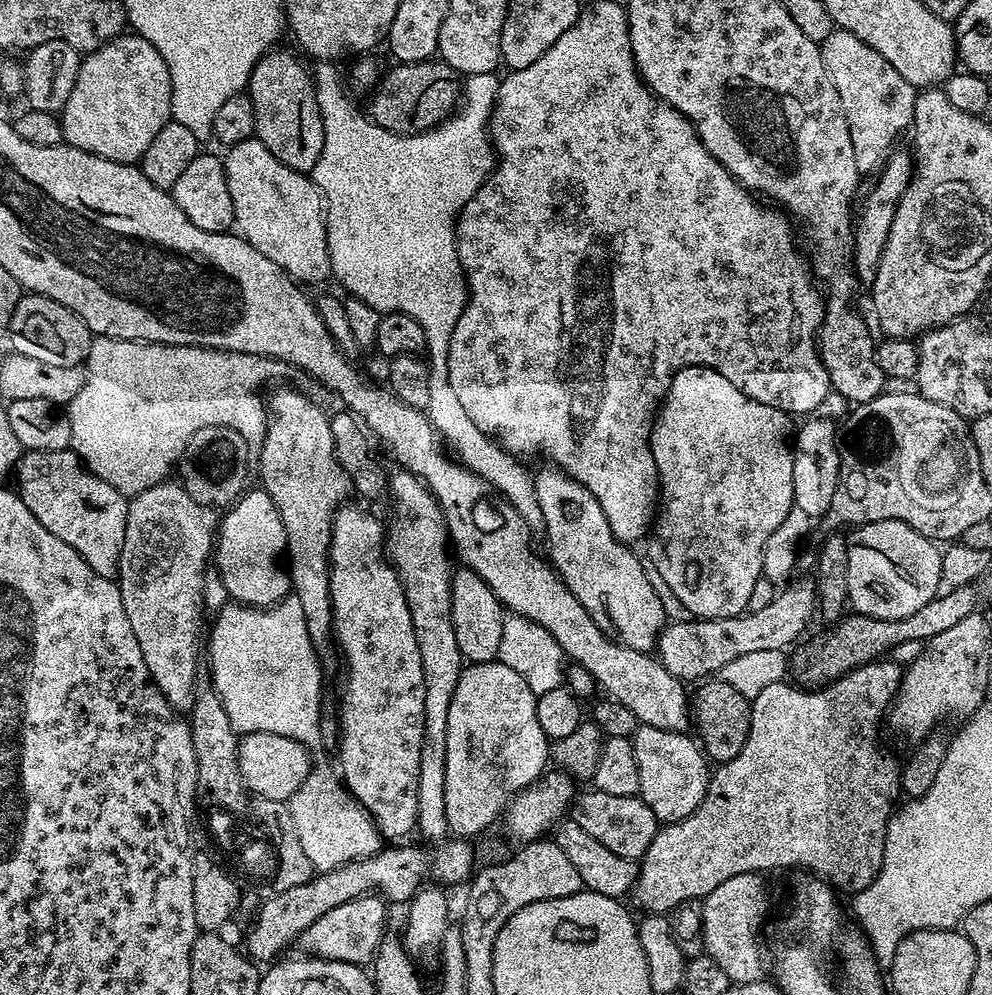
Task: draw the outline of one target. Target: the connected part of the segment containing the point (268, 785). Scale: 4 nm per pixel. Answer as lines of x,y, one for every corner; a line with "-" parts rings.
245,732
239,737
237,766
245,789
260,796
261,801
279,800
288,802
305,782
314,760
308,757
309,749
294,738
269,732

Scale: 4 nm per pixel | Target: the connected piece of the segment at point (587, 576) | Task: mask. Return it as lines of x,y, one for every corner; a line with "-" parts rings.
544,466
540,473
535,473
534,481
537,494
538,504
542,508
542,518
545,519
545,532
543,539
548,540
547,559
553,568
556,569
556,575
564,581
565,586
574,594
574,598
578,598
578,602
582,602
582,606
586,606
586,614
590,614
590,618
594,618
594,622
598,626
598,630
602,630
602,634
615,637
619,643
625,644
630,650
638,650
639,652
651,653
657,647
660,634
666,627
666,617
662,602
658,602
658,594
654,594
654,586
650,586
650,581
646,578
646,573
642,570
642,562
637,553
632,553
627,543
620,540
614,534
614,530
610,530
610,522
606,522
606,514
602,514
602,506
598,506
598,502
594,498
594,494
590,494
590,490
586,490
578,482
574,482
564,472
555,466

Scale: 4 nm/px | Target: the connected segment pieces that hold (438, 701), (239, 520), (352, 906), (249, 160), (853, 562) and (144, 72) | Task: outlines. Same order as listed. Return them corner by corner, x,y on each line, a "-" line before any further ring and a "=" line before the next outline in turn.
396,470
387,477
387,491
392,491
392,517
386,520
386,555
388,562
398,574
402,590
406,594
406,606
410,606
410,618
414,634
418,638
418,654
422,658
424,671
424,745
420,748
420,769
418,770
418,818
416,828
428,842
440,842
449,835
446,822
446,714
450,711
450,698
462,667
462,657
451,622
451,588
454,565
448,561
450,541
444,515
432,492
412,472
=
263,490
245,491
221,516
224,517
221,520
219,517
218,531
214,536
214,568
216,564
225,590
232,595
229,597
235,603
254,608
272,607
273,604
289,595
290,581
287,571
282,567
282,557
286,552
286,534
270,494
=
379,895
359,896
350,902
342,902
342,906
334,906
334,910
326,910
318,922
314,922
298,937
305,953
319,956
321,960
341,960
347,964
371,965
372,957
378,950
380,940
386,934
384,919
388,912
385,901
=
243,140
227,149
224,173
230,190
235,235
266,254
301,285
320,284
329,279
332,267
328,253
326,205
311,175
290,170
261,140
=
883,520
859,525
847,537
848,604
853,613
870,618
906,618
941,591
941,549
906,522
=
121,34
106,42
98,50
87,53
80,61
78,80
62,113
64,138
78,150
86,150
95,156
119,164
136,164
146,154
146,146
154,142
158,130
170,123
172,115
172,83
170,70
162,62
162,54
135,34

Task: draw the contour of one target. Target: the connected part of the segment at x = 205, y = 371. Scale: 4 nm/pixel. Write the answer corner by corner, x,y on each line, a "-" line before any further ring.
96,336
92,341
88,351
86,361
86,375
82,390
66,406
66,415
70,422
70,448
77,452
80,459
87,468
90,469
102,482
110,482
114,490
118,490
122,495
129,498
142,494
142,490
150,490
150,486
165,483
168,476
173,475
174,469
179,465
190,438
198,434
206,426
226,426
234,430
242,437
249,449
259,450
262,442
266,438
268,421
270,419
269,409
266,407
266,400
260,397
260,387
267,380
272,380
275,376
280,376
286,372
286,365
281,360
270,360
267,356
255,356
254,354
242,354
241,352
220,352
217,348
195,348
189,344
146,344
138,340
119,340
109,336

